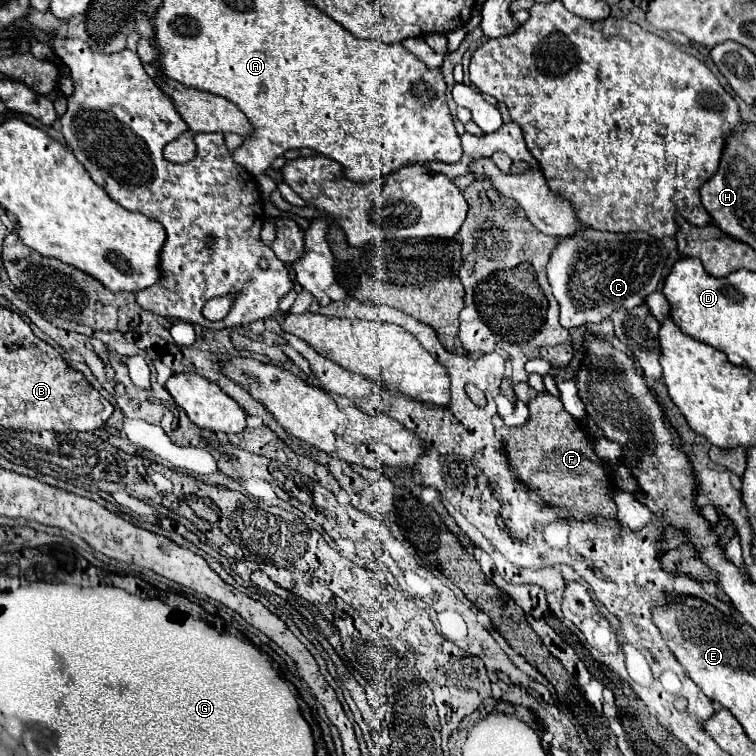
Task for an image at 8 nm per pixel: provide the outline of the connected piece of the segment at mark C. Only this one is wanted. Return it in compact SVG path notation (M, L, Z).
M579 226L571 236L559 238L547 264L547 278L561 308L561 326L575 328L589 322L601 322L621 308L631 310L643 304L657 288L665 260L665 244L661 240L655 242L655 238L645 232L613 234Z

